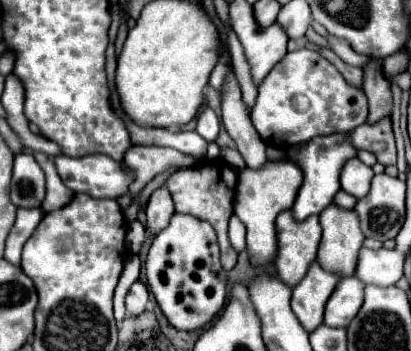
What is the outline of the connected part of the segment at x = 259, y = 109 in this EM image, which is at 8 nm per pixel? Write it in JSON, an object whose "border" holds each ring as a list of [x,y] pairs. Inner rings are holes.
{"border":[[[301,48],[289,52],[261,82],[251,114],[259,136],[271,146],[293,146],[315,136],[351,132],[367,120],[367,98],[363,90],[353,90],[339,70],[319,52]]]}

